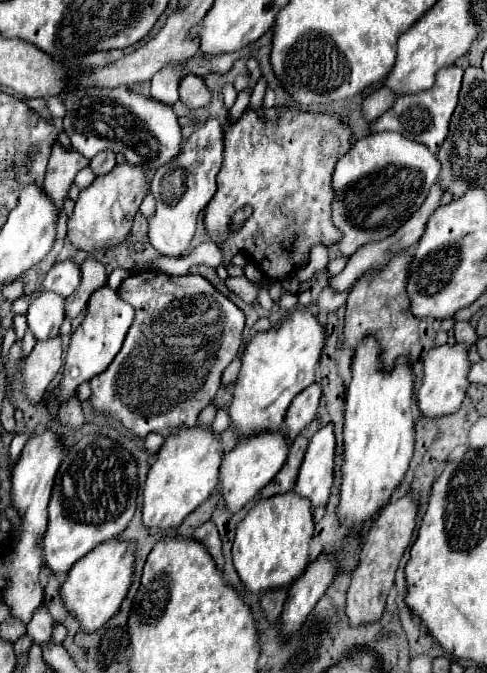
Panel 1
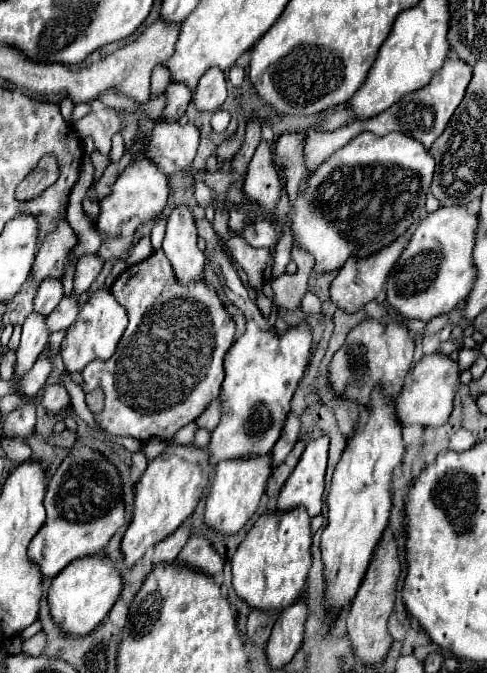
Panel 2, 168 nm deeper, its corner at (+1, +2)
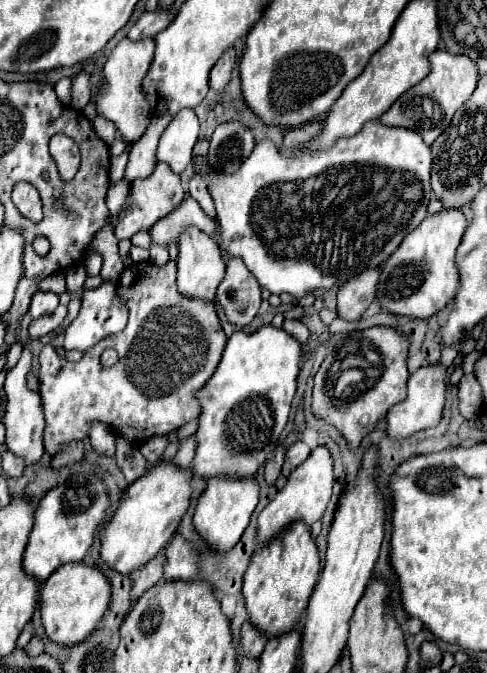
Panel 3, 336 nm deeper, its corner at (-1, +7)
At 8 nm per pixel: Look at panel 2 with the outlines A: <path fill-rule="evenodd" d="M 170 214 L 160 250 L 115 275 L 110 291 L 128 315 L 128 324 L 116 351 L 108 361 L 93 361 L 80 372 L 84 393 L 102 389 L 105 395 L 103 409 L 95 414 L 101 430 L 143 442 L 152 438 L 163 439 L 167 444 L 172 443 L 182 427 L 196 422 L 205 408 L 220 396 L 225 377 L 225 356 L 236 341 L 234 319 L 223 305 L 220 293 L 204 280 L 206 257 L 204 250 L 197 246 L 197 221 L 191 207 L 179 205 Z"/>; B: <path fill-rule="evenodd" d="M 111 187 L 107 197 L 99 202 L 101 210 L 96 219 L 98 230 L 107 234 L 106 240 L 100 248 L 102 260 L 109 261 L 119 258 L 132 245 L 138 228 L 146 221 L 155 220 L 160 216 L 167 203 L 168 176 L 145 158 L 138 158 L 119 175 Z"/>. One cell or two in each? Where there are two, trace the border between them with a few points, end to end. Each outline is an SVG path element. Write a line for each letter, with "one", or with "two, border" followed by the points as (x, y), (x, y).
A: two, border (160, 250), (164, 253), (172, 271), (180, 280), (203, 280)
B: one

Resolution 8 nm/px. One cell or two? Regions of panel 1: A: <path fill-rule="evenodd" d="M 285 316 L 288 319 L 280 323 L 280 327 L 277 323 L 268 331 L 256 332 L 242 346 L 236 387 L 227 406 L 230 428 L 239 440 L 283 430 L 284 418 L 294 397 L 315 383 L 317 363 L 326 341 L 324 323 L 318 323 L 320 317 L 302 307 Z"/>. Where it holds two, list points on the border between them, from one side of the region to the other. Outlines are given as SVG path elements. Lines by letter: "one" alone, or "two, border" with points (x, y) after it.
A: one

